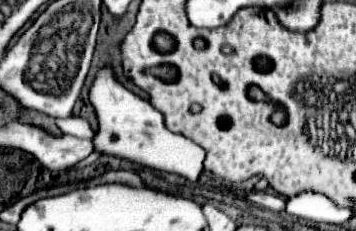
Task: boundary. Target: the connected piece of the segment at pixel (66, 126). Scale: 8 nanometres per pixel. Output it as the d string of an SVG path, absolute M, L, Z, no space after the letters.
M72 114L68 118L58 118L56 124L64 134L72 134L72 136L78 136L78 138L90 138L90 140L96 136L96 130L92 128L88 118L84 118L84 116Z

